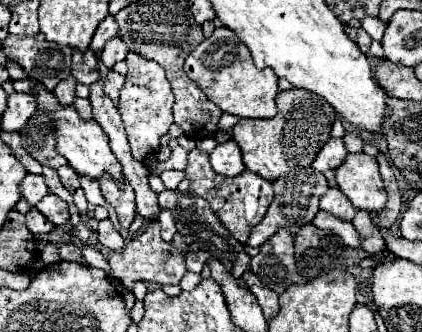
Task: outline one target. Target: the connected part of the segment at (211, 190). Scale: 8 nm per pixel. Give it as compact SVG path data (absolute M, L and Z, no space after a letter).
M193 148L189 152L189 164L187 164L185 174L189 178L189 190L203 196L209 202L213 212L219 216L219 220L227 226L227 230L239 242L247 242L249 232L253 230L255 224L259 224L259 220L265 216L265 212L273 200L273 184L249 170L245 170L243 174L233 176L233 178L219 176L209 164L209 154L201 152L199 148Z

